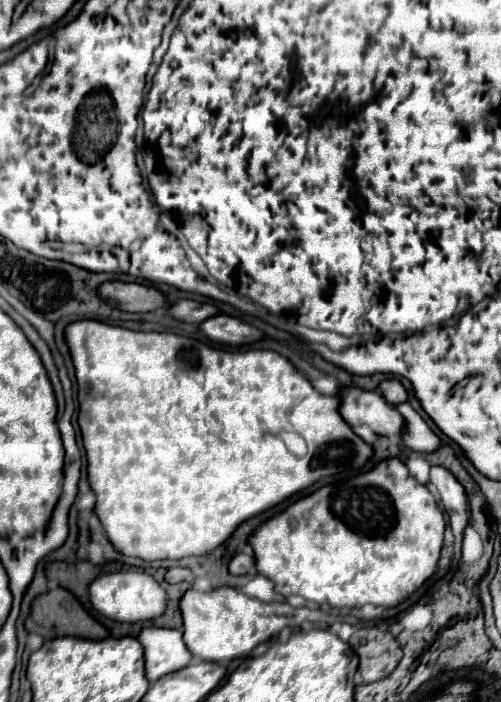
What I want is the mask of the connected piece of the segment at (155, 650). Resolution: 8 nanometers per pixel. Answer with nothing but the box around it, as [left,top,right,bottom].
[138,628,192,684]

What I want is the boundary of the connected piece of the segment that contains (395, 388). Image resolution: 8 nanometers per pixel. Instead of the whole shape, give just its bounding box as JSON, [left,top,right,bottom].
[380,380,408,406]

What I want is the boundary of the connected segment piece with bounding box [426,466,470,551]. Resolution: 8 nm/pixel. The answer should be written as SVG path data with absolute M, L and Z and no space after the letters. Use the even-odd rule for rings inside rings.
M432 466L430 470L427 488L437 500L437 489L440 492L440 500L448 514L448 524L454 535L455 551L461 550L462 537L470 516L468 516L468 494L464 486L442 466Z

